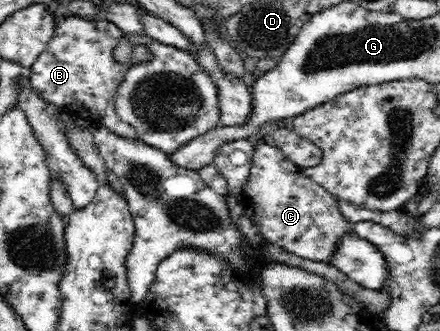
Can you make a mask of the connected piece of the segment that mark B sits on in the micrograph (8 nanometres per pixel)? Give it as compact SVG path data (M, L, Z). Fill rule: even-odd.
M69 16L56 25L46 48L26 72L31 89L42 101L54 105L75 120L87 122L92 129L107 127L111 134L137 140L133 126L124 123L115 109L115 93L125 79L126 66L117 62L113 51L124 33L113 21Z

